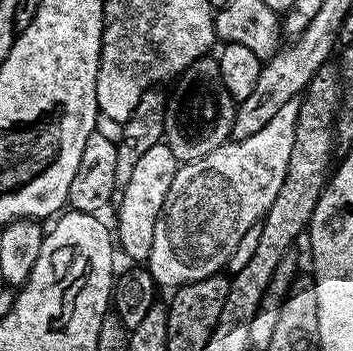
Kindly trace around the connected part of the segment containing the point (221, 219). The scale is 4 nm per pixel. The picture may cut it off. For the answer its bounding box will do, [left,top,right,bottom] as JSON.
[148,102,298,287]

